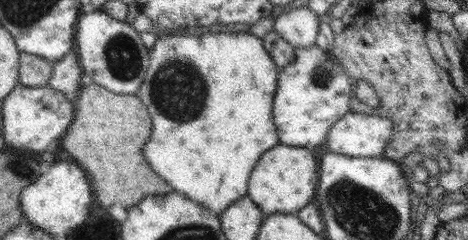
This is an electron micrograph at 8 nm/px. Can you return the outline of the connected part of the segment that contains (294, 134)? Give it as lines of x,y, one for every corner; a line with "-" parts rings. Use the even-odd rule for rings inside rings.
317,45
295,48
294,61
280,71
277,88
273,97
273,122
279,137
279,143
294,147
314,147
324,143
330,126
345,113
352,112
350,102
354,99
355,84
347,74
346,66
333,52
324,51

